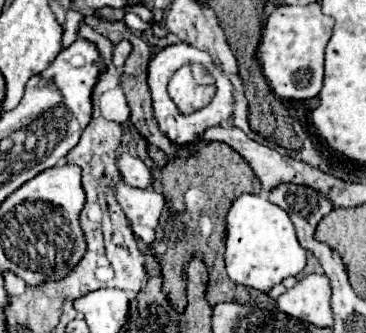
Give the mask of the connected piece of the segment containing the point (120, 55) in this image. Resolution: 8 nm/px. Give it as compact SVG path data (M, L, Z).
M122 40L122 42L118 42L116 48L114 48L114 58L112 58L112 62L114 62L118 68L122 68L124 62L126 62L126 58L128 58L128 54L130 54L130 50L132 50L130 40Z

